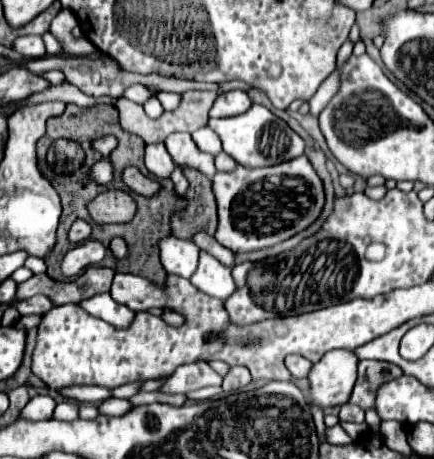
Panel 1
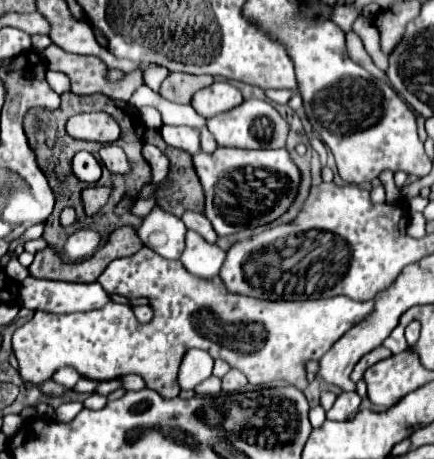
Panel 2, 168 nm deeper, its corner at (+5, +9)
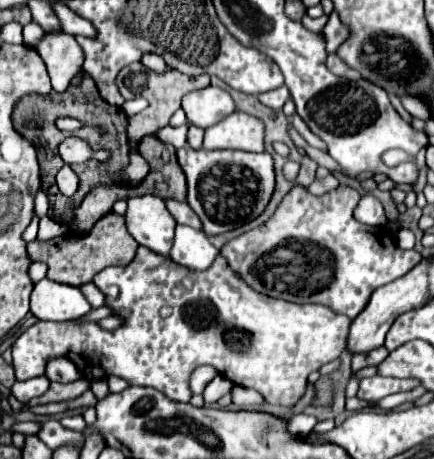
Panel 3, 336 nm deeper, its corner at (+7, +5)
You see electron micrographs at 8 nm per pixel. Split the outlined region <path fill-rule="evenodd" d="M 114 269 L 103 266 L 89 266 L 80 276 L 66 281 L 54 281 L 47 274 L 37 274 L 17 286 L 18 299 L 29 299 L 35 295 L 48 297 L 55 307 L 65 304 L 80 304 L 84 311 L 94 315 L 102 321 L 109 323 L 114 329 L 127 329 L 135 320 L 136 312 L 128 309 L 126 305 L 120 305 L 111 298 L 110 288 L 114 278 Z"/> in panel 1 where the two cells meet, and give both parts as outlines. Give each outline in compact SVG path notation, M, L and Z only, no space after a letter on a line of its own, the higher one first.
M89 266L80 276L66 281L54 281L47 274L37 274L17 286L18 299L29 299L35 295L48 297L55 307L65 304L80 304L94 295L110 292L114 269Z
M110 292L94 295L92 299L81 302L80 306L90 315L109 323L114 329L127 329L135 320L136 312L114 301Z

